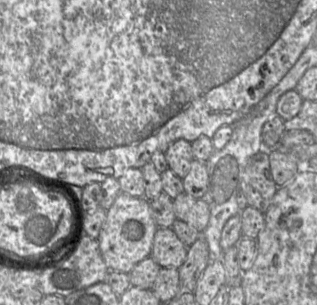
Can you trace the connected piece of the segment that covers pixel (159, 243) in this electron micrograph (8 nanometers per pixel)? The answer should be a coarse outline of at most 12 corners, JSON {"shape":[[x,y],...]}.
{"shape":[[159,228],[150,257],[179,269],[187,249],[172,228]]}

